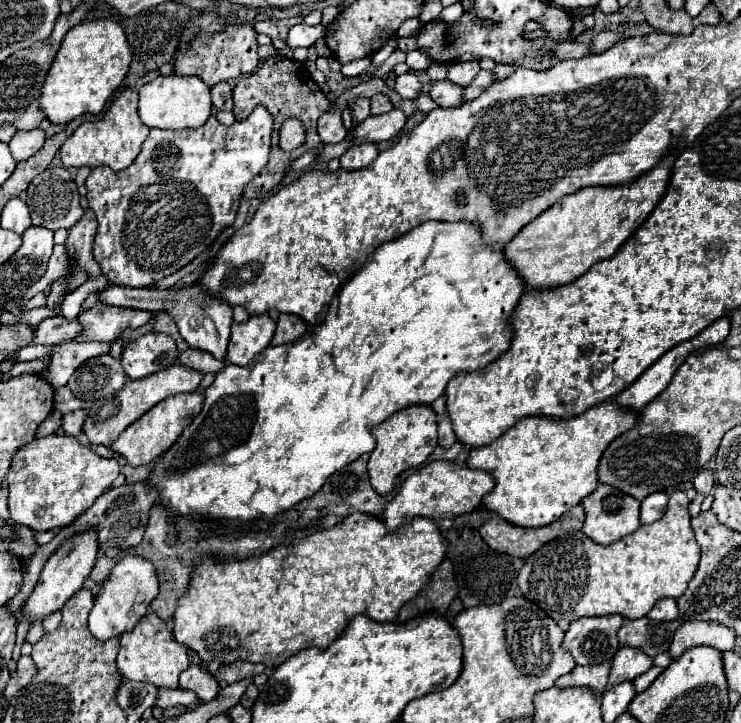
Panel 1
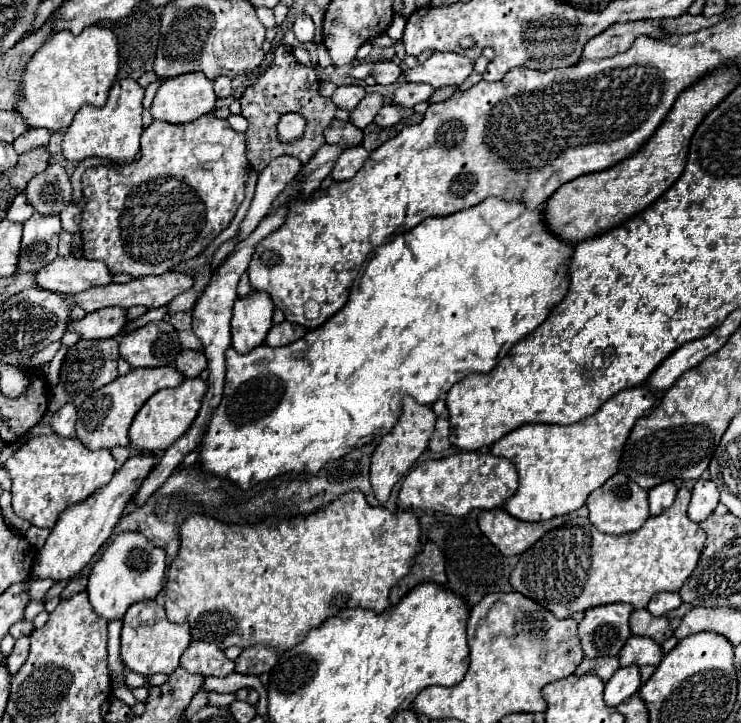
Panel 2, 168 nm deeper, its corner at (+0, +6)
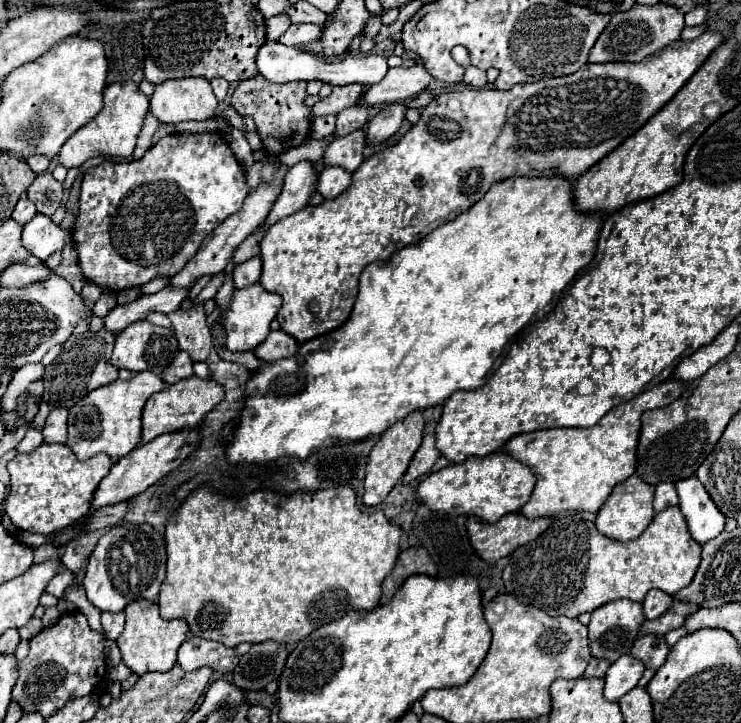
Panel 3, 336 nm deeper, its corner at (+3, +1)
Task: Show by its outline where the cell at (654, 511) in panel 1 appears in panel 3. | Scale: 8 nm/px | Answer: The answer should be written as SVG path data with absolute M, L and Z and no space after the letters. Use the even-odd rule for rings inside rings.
M658 483L656 493L654 493L654 509L664 511L672 505L678 505L678 493L674 483Z

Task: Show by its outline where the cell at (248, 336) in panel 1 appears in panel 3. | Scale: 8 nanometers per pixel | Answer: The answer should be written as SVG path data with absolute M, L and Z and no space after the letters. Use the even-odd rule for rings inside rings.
M260 283L242 287L242 289L234 289L230 305L228 305L228 309L224 309L224 317L222 317L222 325L226 331L226 347L232 353L254 351L258 347L258 343L262 343L266 339L266 335L270 333L270 323L276 317L280 305L282 305L280 295L266 291L264 287L260 287Z

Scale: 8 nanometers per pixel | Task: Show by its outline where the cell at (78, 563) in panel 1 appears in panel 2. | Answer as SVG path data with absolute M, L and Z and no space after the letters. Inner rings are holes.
M139 454L129 458L111 478L111 482L93 492L91 498L85 502L71 506L63 512L63 516L57 520L53 526L45 546L37 552L35 566L33 566L33 576L35 578L51 578L53 582L63 582L79 576L83 568L93 560L93 556L99 552L99 548L107 542L111 536L115 524L119 522L127 502L133 498L133 494L139 490L141 482L147 478L149 470L155 466L155 458L151 454Z

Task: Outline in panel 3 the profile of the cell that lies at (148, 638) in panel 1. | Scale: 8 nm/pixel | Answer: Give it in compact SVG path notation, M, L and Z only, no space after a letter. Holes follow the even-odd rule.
M136 599L128 603L124 613L126 613L126 627L122 635L116 639L116 645L120 647L122 653L122 663L138 675L144 675L148 671L170 671L176 663L176 651L188 635L188 623L184 623L184 619L170 619L170 621L162 619L156 601L146 599Z

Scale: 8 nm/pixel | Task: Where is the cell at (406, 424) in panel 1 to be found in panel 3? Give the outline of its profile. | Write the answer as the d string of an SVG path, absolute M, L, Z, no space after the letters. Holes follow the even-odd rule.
M420 411L410 413L406 419L394 423L392 427L388 427L388 431L384 431L384 435L372 447L366 463L366 481L364 481L364 497L362 497L364 505L380 505L386 499L390 489L406 473L408 463L412 461L414 453L422 443L422 435L424 435L424 417Z

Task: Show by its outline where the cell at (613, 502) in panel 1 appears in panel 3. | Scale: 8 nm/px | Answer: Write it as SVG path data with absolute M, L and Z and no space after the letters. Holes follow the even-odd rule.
M638 475L628 477L626 483L620 483L614 489L610 499L602 507L602 511L598 511L598 519L596 519L598 531L606 537L616 539L616 541L632 541L632 539L640 537L642 531L650 525L650 521L656 515L656 511L652 507L652 499L654 499L654 487L652 485L644 483Z

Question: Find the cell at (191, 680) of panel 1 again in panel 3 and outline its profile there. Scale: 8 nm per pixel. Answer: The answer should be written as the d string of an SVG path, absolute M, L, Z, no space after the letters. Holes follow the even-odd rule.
M198 635L188 637L178 649L178 665L184 671L194 671L200 667L210 667L214 671L230 673L238 665L234 649L224 647L222 643L200 639Z

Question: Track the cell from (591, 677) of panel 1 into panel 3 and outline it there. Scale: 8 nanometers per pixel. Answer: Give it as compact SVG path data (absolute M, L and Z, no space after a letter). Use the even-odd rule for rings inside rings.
M592 657L590 663L588 663L588 667L586 667L586 671L584 671L584 677L604 677L604 673L606 673L608 667L610 667L610 663L606 659Z

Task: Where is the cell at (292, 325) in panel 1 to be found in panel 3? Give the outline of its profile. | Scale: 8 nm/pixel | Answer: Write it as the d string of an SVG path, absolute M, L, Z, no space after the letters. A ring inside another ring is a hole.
M270 331L270 335L254 349L254 355L262 361L278 361L292 357L298 351L298 343L294 337L286 335L284 331Z

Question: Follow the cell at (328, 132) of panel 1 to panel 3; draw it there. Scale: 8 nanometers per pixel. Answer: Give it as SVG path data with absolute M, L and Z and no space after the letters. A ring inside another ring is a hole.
M354 131L346 137L332 137L332 141L326 147L324 161L328 165L340 165L342 169L354 173L364 161L362 151L364 151L364 131Z

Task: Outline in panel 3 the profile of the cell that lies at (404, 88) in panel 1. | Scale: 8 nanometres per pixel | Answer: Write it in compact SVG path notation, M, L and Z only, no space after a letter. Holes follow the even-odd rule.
M266 41L258 55L256 55L256 69L258 73L272 81L272 83L288 83L288 81L320 81L332 87L340 85L350 85L350 83L360 83L360 85L372 85L378 83L386 71L386 57L384 55L346 55L344 59L326 59L312 55L308 51L300 51L294 47L286 47L278 41Z

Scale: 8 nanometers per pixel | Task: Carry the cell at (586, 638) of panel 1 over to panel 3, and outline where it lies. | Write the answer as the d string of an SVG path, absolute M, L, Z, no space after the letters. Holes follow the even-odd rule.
M610 601L592 611L588 625L592 657L616 661L630 653L640 633L640 623L644 623L644 611L642 605L634 601Z

